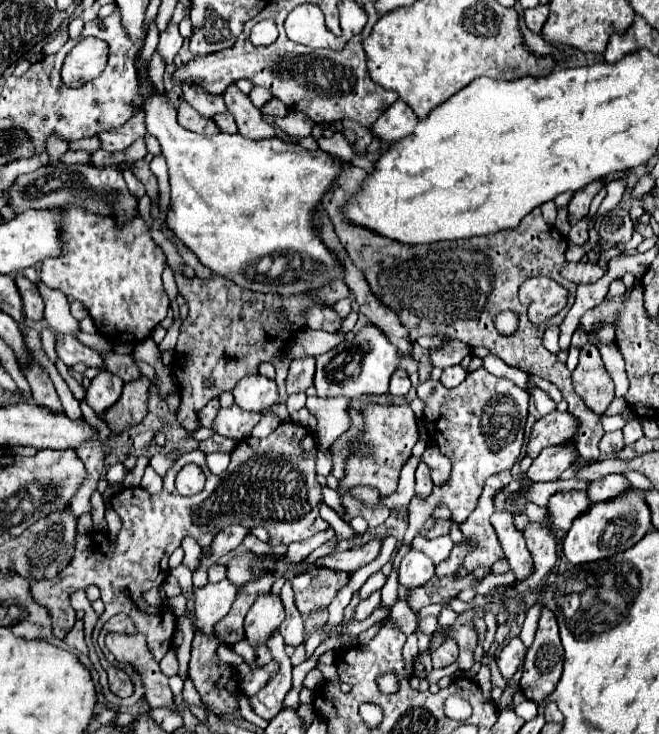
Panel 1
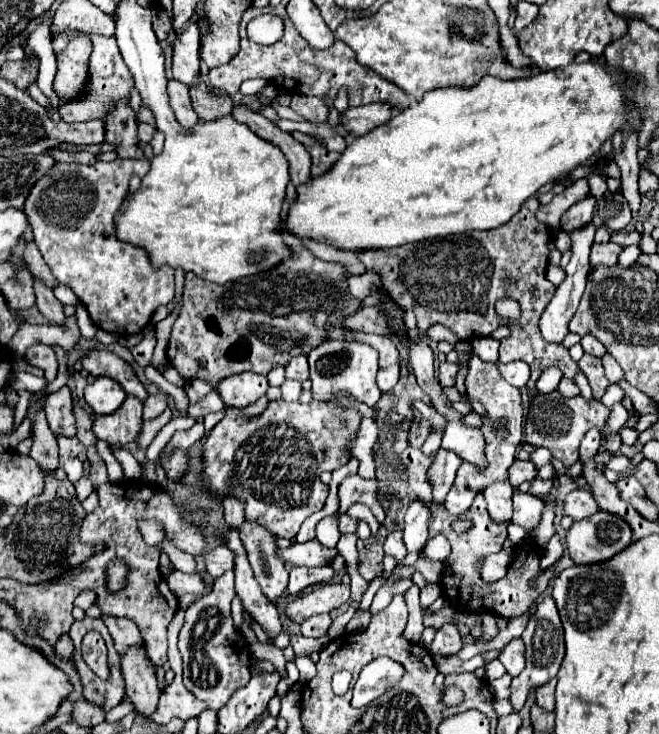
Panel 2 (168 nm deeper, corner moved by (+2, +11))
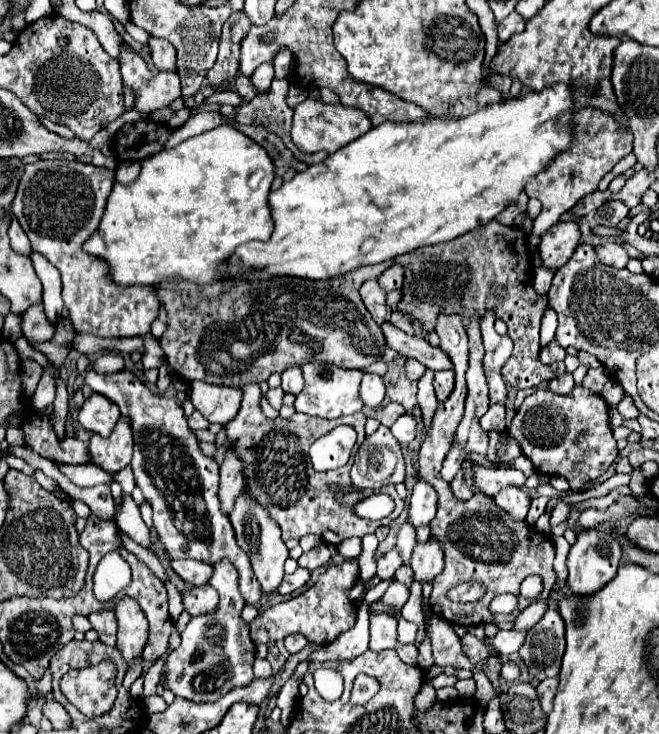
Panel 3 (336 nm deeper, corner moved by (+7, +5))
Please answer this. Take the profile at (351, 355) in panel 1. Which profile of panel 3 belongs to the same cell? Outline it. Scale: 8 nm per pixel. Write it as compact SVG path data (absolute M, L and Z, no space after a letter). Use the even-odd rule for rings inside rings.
M313 360L303 366L303 378L305 378L305 388L295 398L297 412L321 418L341 418L347 414L361 412L365 408L359 396L359 382L363 378L363 372L357 368L341 368L329 362Z

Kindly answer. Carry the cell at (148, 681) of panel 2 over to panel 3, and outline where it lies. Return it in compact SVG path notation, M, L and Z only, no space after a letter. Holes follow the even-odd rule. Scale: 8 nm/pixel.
M125 598L115 608L115 616L119 622L119 634L117 634L117 648L123 654L125 662L131 664L135 658L141 658L143 646L147 642L147 618L139 610L137 602L131 602Z

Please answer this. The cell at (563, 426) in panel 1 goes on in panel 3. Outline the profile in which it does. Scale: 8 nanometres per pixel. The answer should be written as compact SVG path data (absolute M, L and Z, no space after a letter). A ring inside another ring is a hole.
M577 386L567 396L557 396L549 388L539 388L527 396L517 410L509 436L521 446L523 454L543 474L563 476L571 490L583 490L591 480L597 480L617 458L619 450L609 428L609 412L601 396Z

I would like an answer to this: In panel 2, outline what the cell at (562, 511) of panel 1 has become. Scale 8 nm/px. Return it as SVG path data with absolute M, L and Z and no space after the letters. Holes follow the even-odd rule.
M574 490L566 496L564 500L564 510L570 518L574 520L582 520L582 518L588 518L592 514L598 512L598 504L594 500L594 496L590 494L590 490Z

